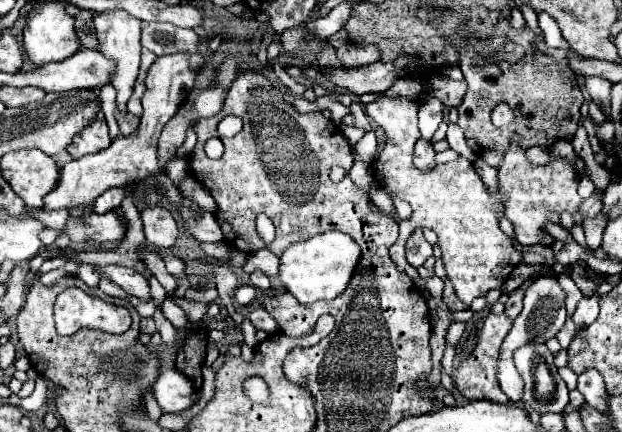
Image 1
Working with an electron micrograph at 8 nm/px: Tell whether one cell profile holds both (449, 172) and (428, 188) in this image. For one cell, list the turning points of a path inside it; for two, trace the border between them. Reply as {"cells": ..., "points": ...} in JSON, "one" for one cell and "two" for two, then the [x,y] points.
{"cells":"one","points":[[438,183]]}

